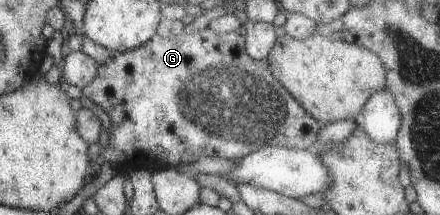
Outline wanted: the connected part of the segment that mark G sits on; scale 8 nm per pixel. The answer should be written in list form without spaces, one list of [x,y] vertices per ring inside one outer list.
[[[210,27],[203,30],[196,29],[194,34],[181,34],[171,37],[163,38],[158,34],[154,34],[148,41],[145,41],[137,48],[129,50],[109,50],[105,47],[96,45],[92,40],[84,37],[82,41],[81,51],[88,57],[95,61],[97,69],[96,75],[92,81],[89,81],[82,89],[81,93],[84,97],[88,97],[98,107],[108,115],[111,123],[110,135],[107,139],[105,147],[100,147],[97,141],[93,144],[88,144],[87,154],[89,161],[102,165],[104,161],[114,165],[114,171],[145,169],[148,173],[157,170],[166,170],[174,166],[176,163],[184,163],[184,161],[195,161],[199,157],[214,156],[219,158],[226,158],[229,160],[238,160],[256,149],[266,146],[274,146],[279,148],[290,148],[297,150],[310,150],[311,145],[317,139],[318,130],[324,126],[317,122],[313,117],[310,117],[300,104],[283,88],[277,79],[270,73],[267,61],[265,59],[253,60],[245,52],[245,39],[242,35],[236,32],[228,32],[225,34],[218,34]]]

